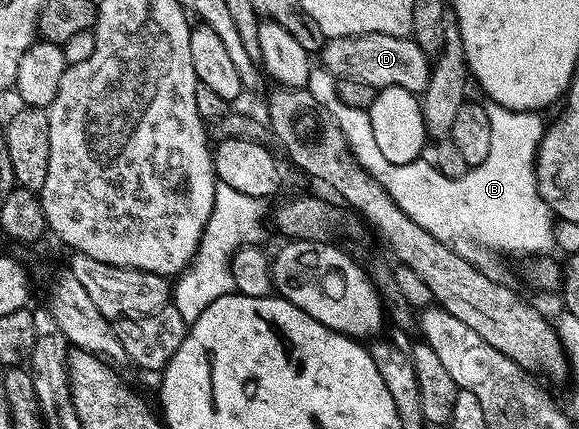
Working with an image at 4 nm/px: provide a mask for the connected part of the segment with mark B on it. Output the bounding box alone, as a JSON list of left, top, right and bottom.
[308,65,556,268]

